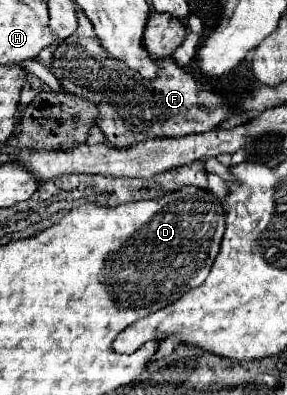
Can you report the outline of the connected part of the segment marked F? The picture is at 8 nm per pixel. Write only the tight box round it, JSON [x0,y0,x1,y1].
[52,54,230,148]

